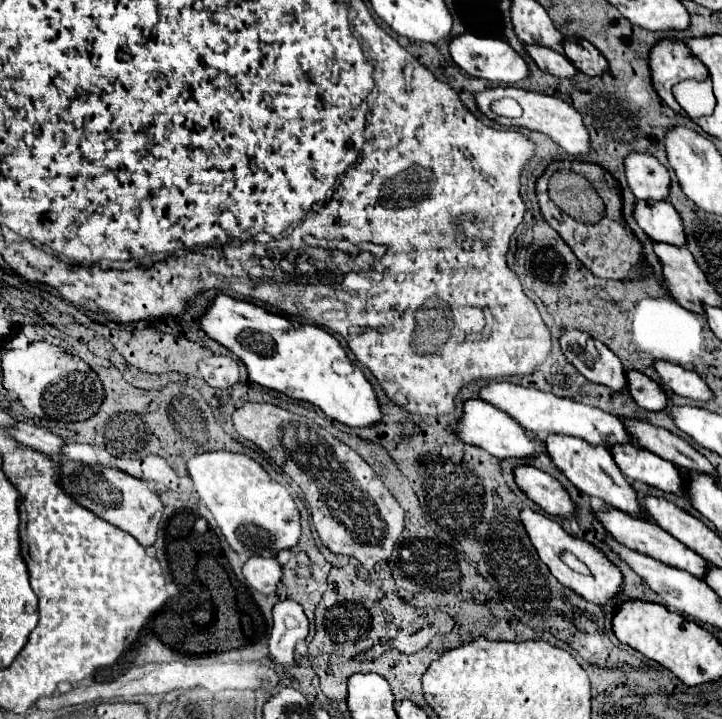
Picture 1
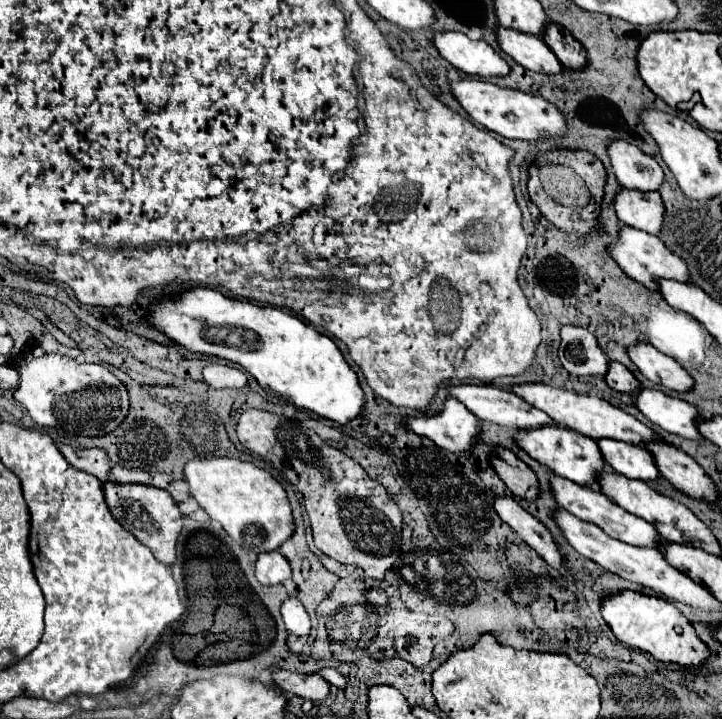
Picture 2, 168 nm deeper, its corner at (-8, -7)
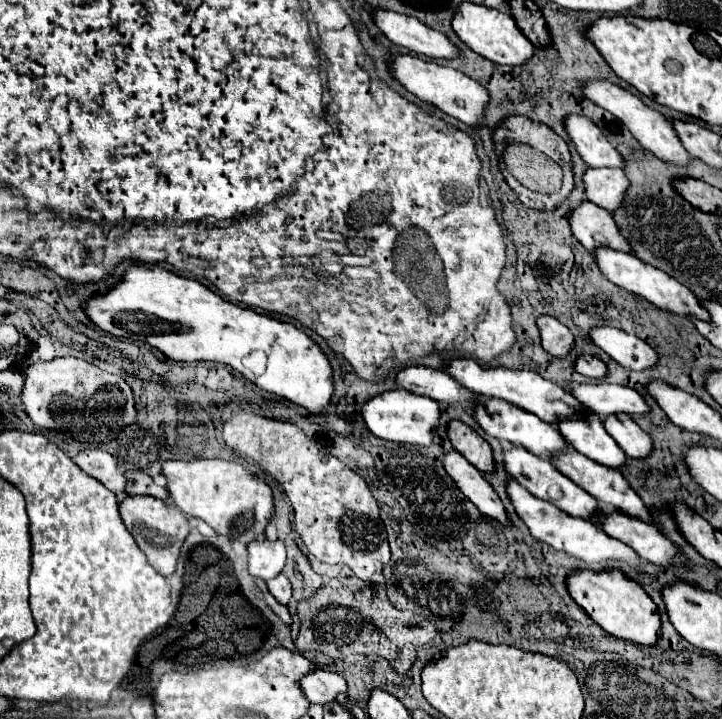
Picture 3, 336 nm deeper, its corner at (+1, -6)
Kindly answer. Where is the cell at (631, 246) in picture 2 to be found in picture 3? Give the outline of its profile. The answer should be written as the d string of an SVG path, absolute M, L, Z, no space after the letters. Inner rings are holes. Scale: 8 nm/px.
M583 202L571 212L571 228L575 238L593 254L597 248L613 248L625 254L635 254L627 236L621 234L615 218L591 202Z

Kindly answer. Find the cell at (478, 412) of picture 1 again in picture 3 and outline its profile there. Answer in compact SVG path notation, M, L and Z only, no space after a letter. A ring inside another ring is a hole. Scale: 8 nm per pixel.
M409 390L383 392L381 396L371 398L363 406L363 420L375 436L391 442L401 442L401 444L431 446L435 438L435 430L439 426L439 418L441 418L441 408L433 398L419 396Z

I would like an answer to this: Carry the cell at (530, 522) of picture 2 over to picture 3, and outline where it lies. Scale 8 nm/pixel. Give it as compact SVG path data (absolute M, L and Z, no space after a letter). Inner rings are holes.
M451 450L443 456L445 470L457 482L461 492L481 510L481 514L497 520L503 526L511 526L511 520L503 508L501 498L493 490L493 486L483 478L483 474L471 466L459 452Z

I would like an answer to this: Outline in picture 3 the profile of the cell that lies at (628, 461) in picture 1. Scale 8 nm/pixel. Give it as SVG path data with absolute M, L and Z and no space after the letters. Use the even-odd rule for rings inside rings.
M597 414L579 416L575 420L565 420L559 424L559 432L567 442L587 458L609 466L609 468L623 468L627 464L625 452L617 446L617 442L607 434L603 422Z

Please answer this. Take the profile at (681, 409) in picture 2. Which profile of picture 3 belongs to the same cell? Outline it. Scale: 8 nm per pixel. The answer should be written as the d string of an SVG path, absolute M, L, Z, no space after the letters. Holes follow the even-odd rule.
M571 384L573 396L601 418L611 414L649 414L651 408L645 398L631 386L619 384Z

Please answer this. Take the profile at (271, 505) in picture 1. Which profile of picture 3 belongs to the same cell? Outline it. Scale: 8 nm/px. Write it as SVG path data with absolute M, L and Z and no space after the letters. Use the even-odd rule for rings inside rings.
M217 458L209 462L169 460L163 464L163 474L167 476L167 490L171 498L183 512L205 520L217 534L231 540L239 540L243 544L255 542L265 534L265 528L273 518L275 502L271 486L243 464Z

